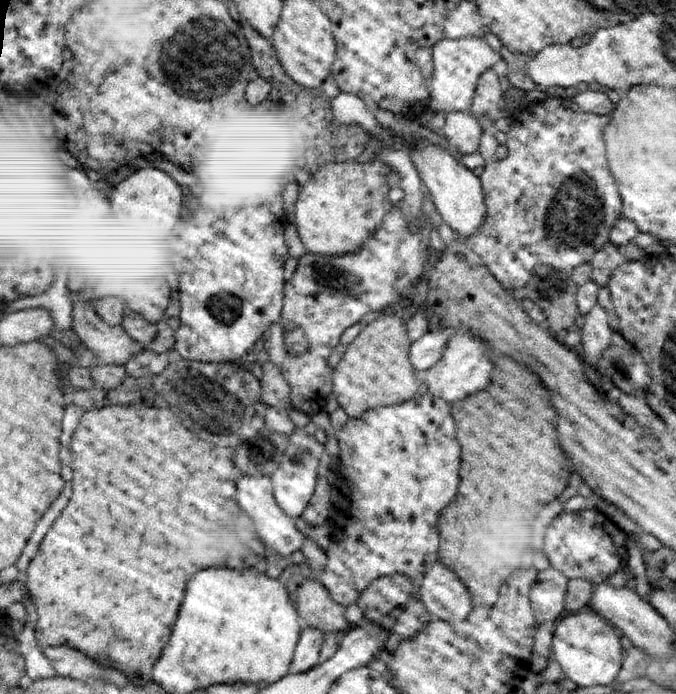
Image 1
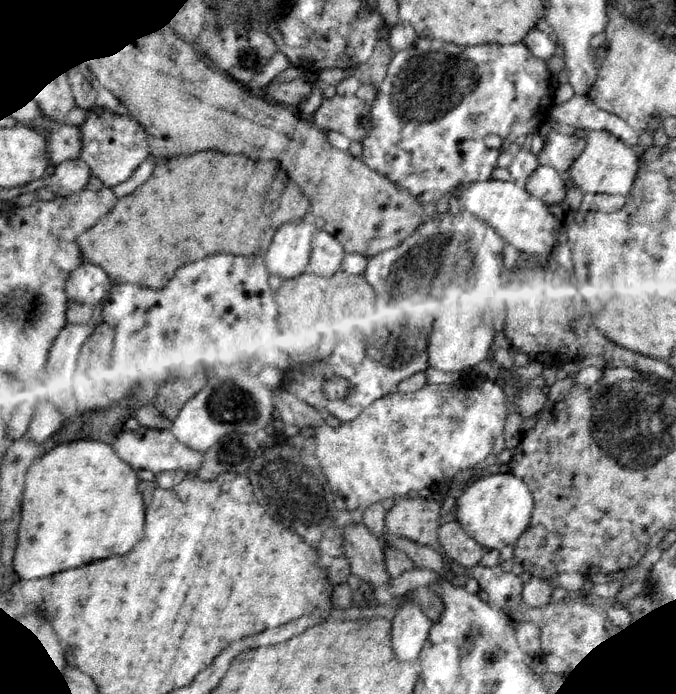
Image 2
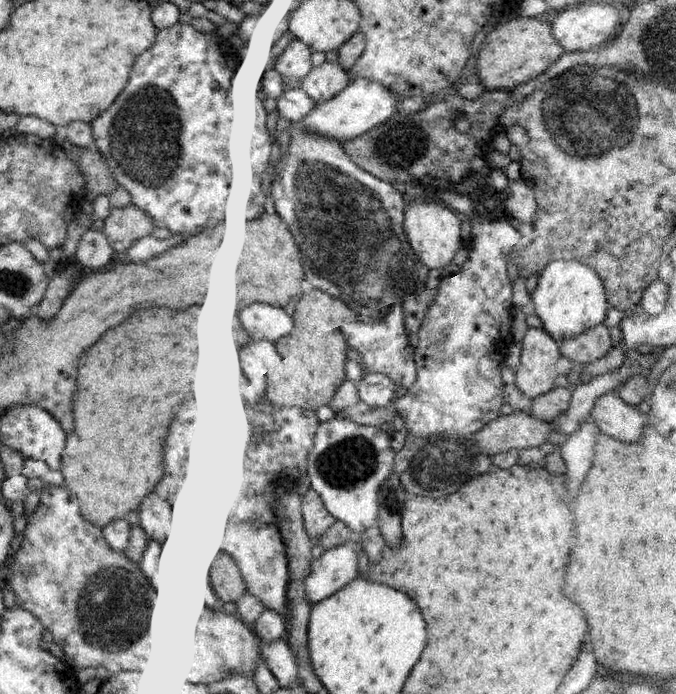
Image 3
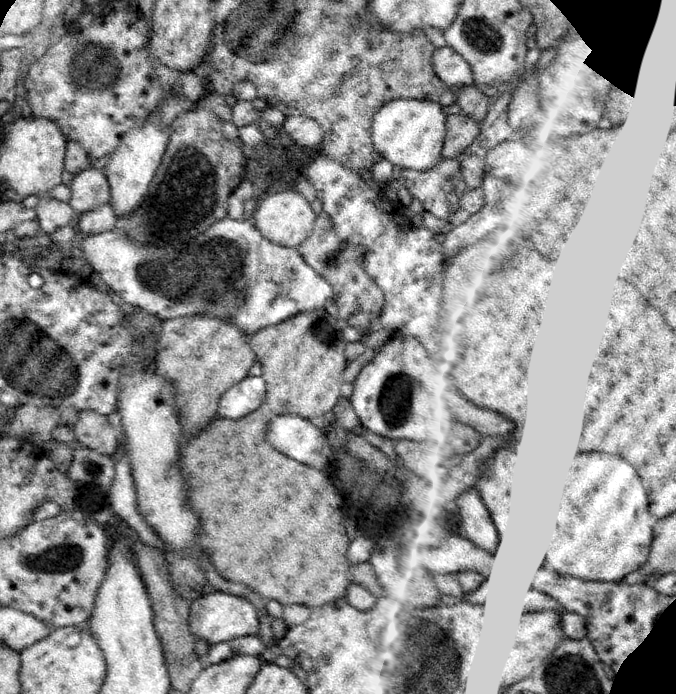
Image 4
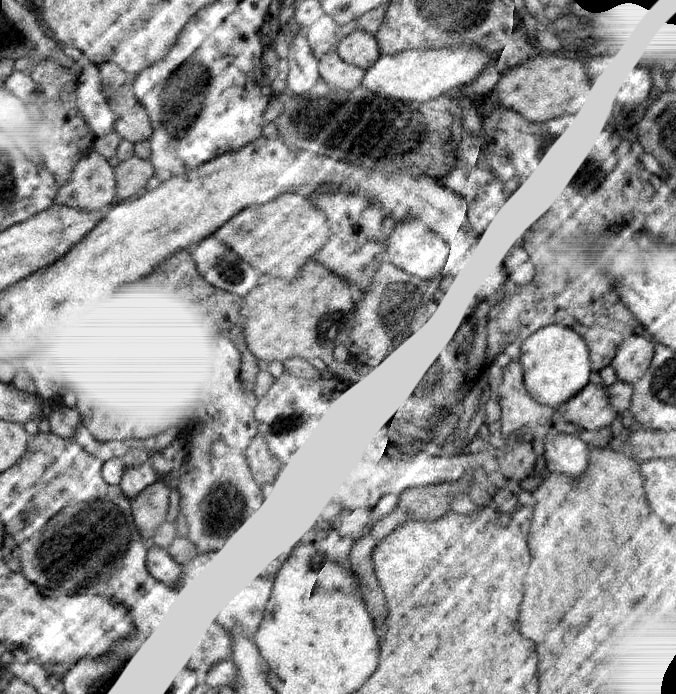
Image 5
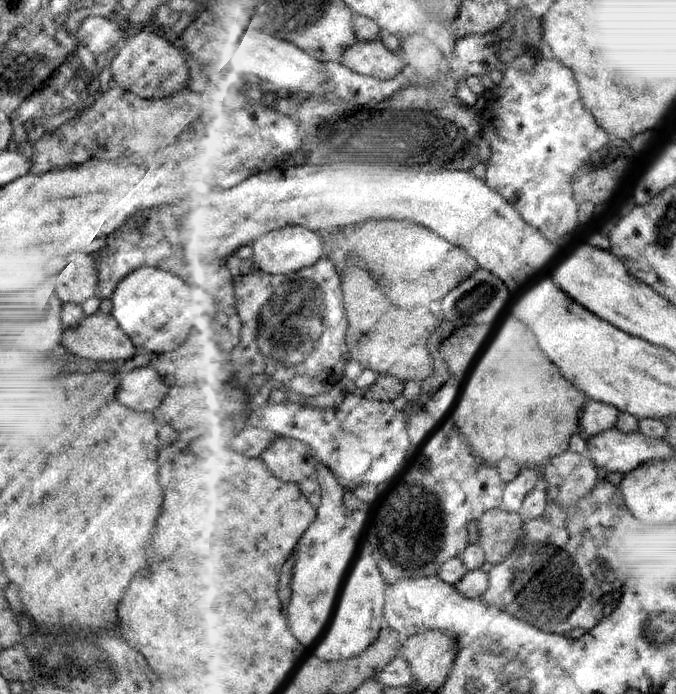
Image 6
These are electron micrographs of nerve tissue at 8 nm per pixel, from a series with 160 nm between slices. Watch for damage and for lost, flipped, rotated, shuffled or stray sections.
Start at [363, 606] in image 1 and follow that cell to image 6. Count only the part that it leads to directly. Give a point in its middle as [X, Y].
[500, 530]

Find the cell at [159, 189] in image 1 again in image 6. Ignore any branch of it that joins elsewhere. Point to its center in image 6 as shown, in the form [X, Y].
[151, 307]

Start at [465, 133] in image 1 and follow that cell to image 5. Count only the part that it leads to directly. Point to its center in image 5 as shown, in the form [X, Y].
[358, 50]

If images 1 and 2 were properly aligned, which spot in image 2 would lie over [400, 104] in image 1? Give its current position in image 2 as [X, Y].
[574, 237]

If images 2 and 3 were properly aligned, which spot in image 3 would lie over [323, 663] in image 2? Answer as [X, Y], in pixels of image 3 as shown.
[622, 519]

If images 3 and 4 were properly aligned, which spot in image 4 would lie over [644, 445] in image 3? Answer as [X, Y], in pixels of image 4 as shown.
[556, 164]

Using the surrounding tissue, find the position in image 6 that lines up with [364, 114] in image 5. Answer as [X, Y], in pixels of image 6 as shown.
[356, 124]

